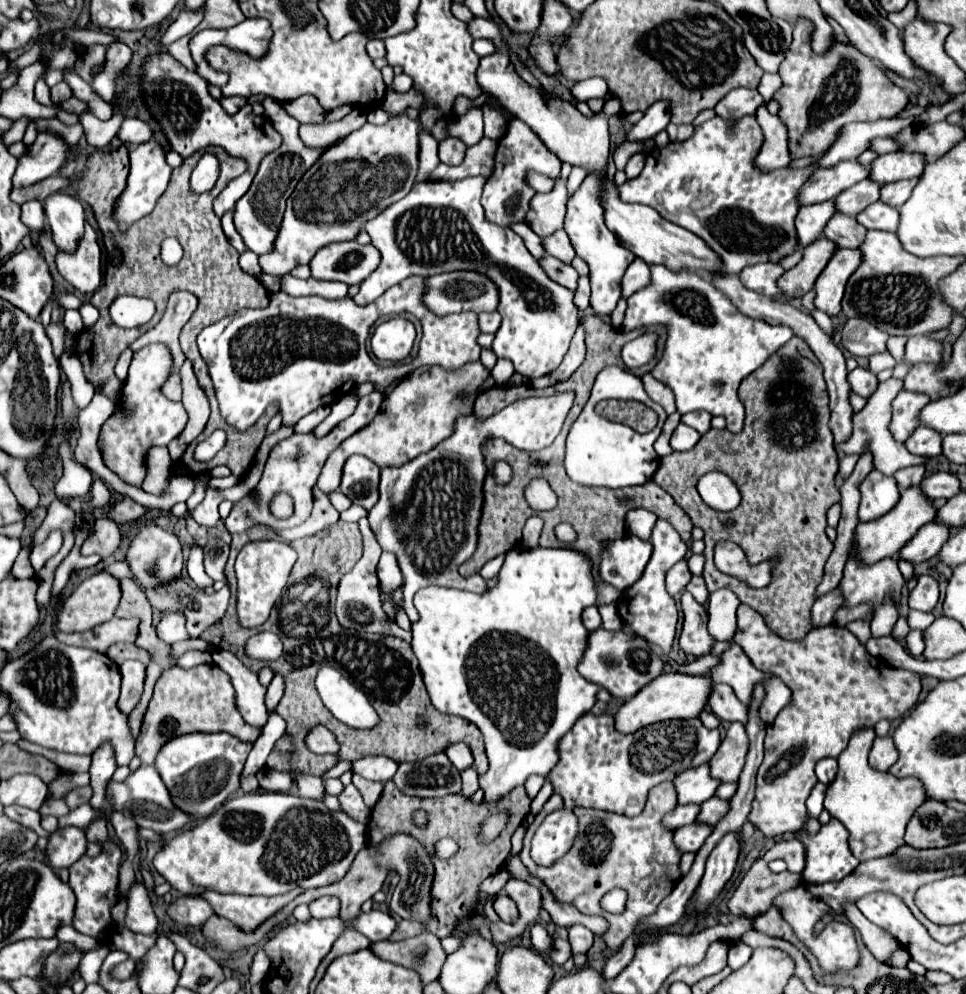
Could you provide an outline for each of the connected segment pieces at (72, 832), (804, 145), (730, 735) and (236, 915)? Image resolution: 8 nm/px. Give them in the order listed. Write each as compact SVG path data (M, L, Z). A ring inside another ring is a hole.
M63 828L57 830L55 834L49 836L47 850L43 852L43 862L61 870L61 868L71 868L83 852L85 852L85 834L81 828Z
M797 20L793 26L793 44L779 68L783 86L775 92L781 104L779 118L789 128L789 148L795 158L825 152L839 128L849 122L893 118L907 108L909 94L893 84L887 74L863 56L855 46L835 42L827 56L811 52L811 20Z
M733 722L719 750L711 758L711 776L721 782L737 782L749 752L749 736L741 722Z
M295 888L281 896L241 896L241 894L219 894L211 890L199 896L211 904L217 916L231 920L243 932L255 932L255 928L259 928L265 920L275 916L299 894L303 894L301 888Z

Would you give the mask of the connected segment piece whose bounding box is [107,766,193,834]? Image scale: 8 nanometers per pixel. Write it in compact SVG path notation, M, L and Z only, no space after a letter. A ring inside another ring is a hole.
M141 766L125 782L119 782L119 784L109 782L107 796L111 798L111 808L125 814L127 818L133 818L141 828L155 830L157 834L177 832L177 830L183 830L183 826L187 826L189 822L193 822L193 818L187 812L175 808L169 792L167 792L167 786L163 784L159 772L153 766Z

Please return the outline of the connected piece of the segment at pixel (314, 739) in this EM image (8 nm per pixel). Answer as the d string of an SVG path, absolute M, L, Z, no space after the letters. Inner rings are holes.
M315 726L315 730L311 730L307 734L307 746L309 750L313 750L315 754L333 754L337 756L340 750L333 733L323 726Z

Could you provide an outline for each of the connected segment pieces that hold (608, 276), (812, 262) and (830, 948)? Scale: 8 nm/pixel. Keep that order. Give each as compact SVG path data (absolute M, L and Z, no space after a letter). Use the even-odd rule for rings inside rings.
M603 174L587 176L583 180L579 190L567 202L565 232L567 232L573 248L575 248L575 254L579 258L583 258L587 262L587 266L589 266L591 308L595 310L595 314L609 316L615 310L615 306L617 306L617 302L621 298L623 272L635 260L635 254L627 252L627 248L623 248L619 244L619 240L615 240L615 234L611 230L607 230L607 226L603 224L603 184L605 182L607 180L605 180Z
M825 236L811 242L807 248L803 248L801 262L795 268L787 270L785 276L777 282L779 288L789 298L801 298L803 294L807 294L823 272L825 264L829 264L835 250L835 244L831 244L831 240L827 240Z
M829 922L819 934L813 932L805 946L819 958L819 964L825 968L825 972L853 968L859 960L855 934L849 924Z

